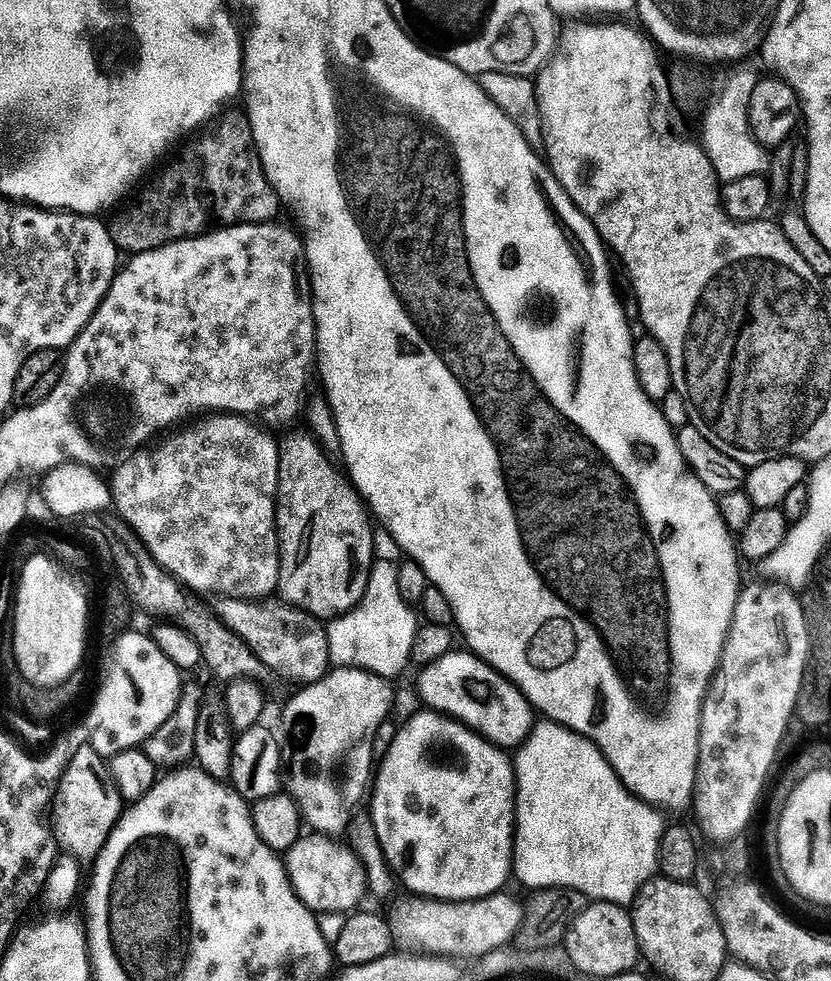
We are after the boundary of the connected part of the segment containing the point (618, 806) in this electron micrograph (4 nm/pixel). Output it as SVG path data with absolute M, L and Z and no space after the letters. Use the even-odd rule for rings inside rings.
M540 722L532 729L528 739L520 745L514 756L514 767L516 770L516 834L514 837L514 876L520 879L528 887L528 890L539 890L542 888L563 888L574 892L580 892L583 896L591 898L596 902L606 904L619 904L628 906L636 899L642 885L657 875L660 866L660 839L666 827L661 813L645 800L629 792L627 786L621 782L620 776L610 766L600 748L594 741L587 740L579 732L572 732L569 728L563 728L560 724L551 722Z

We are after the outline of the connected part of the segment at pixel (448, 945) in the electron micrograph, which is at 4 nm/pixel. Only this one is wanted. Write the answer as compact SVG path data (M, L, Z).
M504 895L484 896L481 900L459 902L408 898L412 900L400 900L393 906L392 913L386 916L386 923L393 941L399 947L401 944L408 952L421 952L424 956L453 956L456 960L475 962L494 950L507 949L524 922L524 907L521 901L518 902L514 897Z

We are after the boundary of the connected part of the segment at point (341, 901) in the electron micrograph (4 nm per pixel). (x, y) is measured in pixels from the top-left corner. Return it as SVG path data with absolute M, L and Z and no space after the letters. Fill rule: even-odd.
M301 835L299 842L286 853L286 867L288 879L292 881L292 888L300 896L300 901L317 914L351 913L361 907L360 899L363 898L364 892L366 896L369 891L368 875L364 872L363 862L347 843L331 836Z

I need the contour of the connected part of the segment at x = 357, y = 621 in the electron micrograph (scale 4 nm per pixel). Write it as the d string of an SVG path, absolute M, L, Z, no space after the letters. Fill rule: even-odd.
M377 559L372 565L370 582L360 605L327 625L329 658L336 668L358 668L374 676L393 678L404 667L409 667L418 616L398 594L396 570L395 563Z

